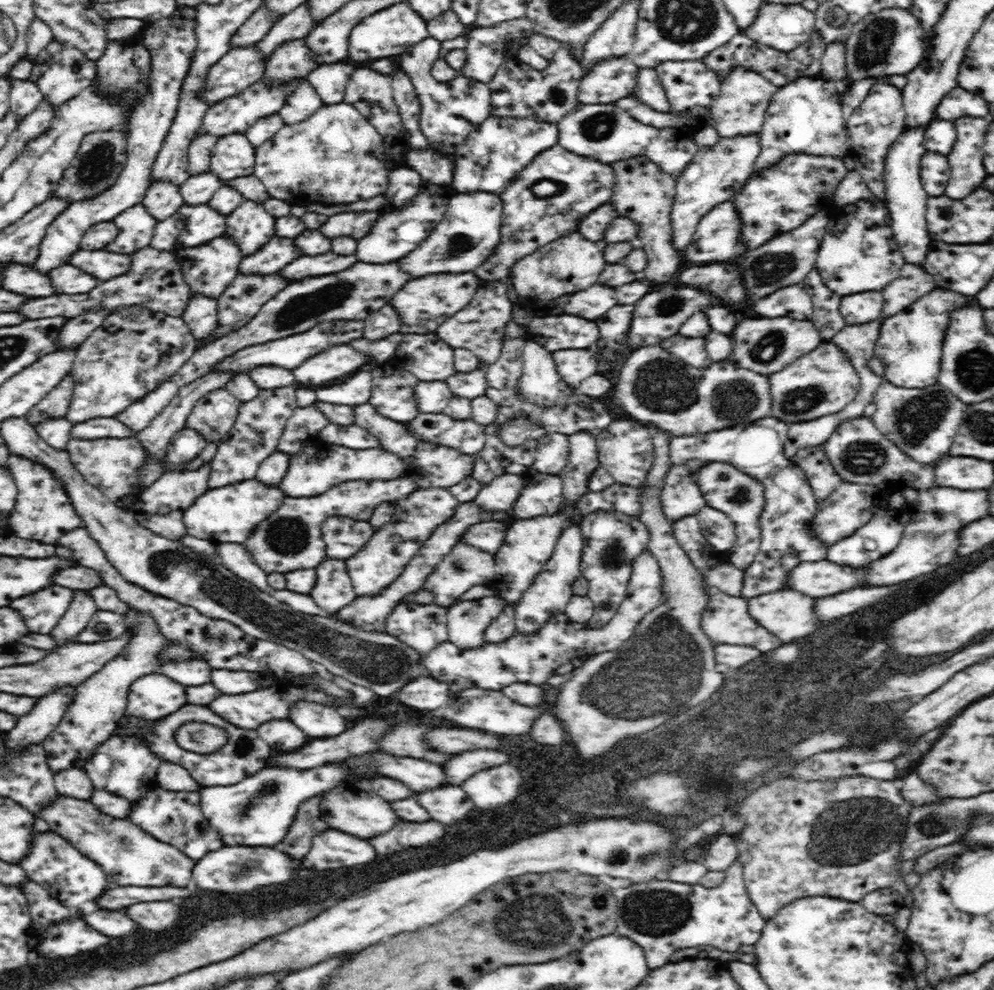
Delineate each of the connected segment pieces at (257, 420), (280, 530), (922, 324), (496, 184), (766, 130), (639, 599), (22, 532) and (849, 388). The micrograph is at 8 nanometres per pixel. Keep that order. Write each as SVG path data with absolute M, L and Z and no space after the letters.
M296 386L261 390L256 398L242 403L233 427L216 442L217 451L210 461L213 470L210 475L209 488L213 489L254 478L260 462L276 450L278 438L296 406L298 406Z
M396 478L396 480L386 480L386 482L364 482L364 480L354 480L354 482L344 482L334 486L332 490L324 492L322 496L316 498L284 498L282 506L277 508L268 518L258 523L252 536L241 545L252 554L254 562L262 566L266 574L272 572L292 572L292 570L306 570L306 568L316 568L322 560L326 559L326 544L322 542L322 532L320 524L330 516L348 516L354 520L368 521L373 510L382 502L392 502L400 500L402 496L408 496L410 492L416 490L416 484L410 478Z
M934 290L910 308L882 321L873 356L881 361L884 368L883 378L890 385L918 389L938 383L946 316L950 316L950 308L954 308L954 304L962 304L962 300L974 298L964 298L948 290Z
M490 116L481 123L462 145L455 148L455 168L451 180L455 192L506 192L529 164L552 146L558 145L558 124L534 119L497 118Z
M822 72L812 76L795 77L793 81L779 87L767 109L764 127L759 135L761 151L750 176L771 167L790 153L844 158L843 152L846 152L849 143L844 131L847 118L844 105L838 103L835 94L842 87L842 81L826 78Z
M646 550L633 564L633 575L630 576L626 599L618 607L614 618L600 630L592 630L586 624L570 622L566 614L559 613L533 633L515 632L500 643L484 643L481 648L472 649L460 649L448 641L421 660L432 678L446 684L460 684L462 688L478 686L486 690L502 690L512 682L544 684L554 674L572 672L575 669L574 654L592 656L620 648L636 634L637 624L653 612L656 606L664 606L665 601L669 602L669 594L660 573L660 565L654 555Z
M14 454L8 456L3 466L8 467L18 488L13 508L14 516L10 516L10 526L16 532L16 536L26 540L38 540L44 544L54 544L64 532L82 526L83 522L78 520L78 513L67 498L63 485L46 467Z
M824 340L820 346L809 352L808 355L794 360L792 364L783 368L780 372L767 375L767 379L768 391L771 396L769 416L786 423L806 422L840 412L849 402L856 398L861 387L860 376L850 364L850 361L843 355L843 350L840 350L828 340Z

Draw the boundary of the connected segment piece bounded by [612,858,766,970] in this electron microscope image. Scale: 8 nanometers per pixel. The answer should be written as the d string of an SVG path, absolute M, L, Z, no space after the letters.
M736 858L725 871L724 882L716 888L657 880L612 890L618 904L615 933L643 948L652 970L662 968L664 964L674 964L678 952L694 952L694 948L737 952L744 944L756 944L766 919L759 914L747 893L742 861Z

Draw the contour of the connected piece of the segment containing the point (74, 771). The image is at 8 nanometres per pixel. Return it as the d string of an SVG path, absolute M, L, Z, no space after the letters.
M67 768L54 773L55 789L60 795L89 800L95 786L82 768Z

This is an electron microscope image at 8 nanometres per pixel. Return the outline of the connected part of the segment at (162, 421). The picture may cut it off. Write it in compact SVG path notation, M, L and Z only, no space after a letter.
M213 370L184 386L170 404L150 422L149 427L136 433L148 450L149 456L164 457L170 439L176 432L186 427L186 420L190 416L195 402L212 390L225 388L233 376L232 372Z

